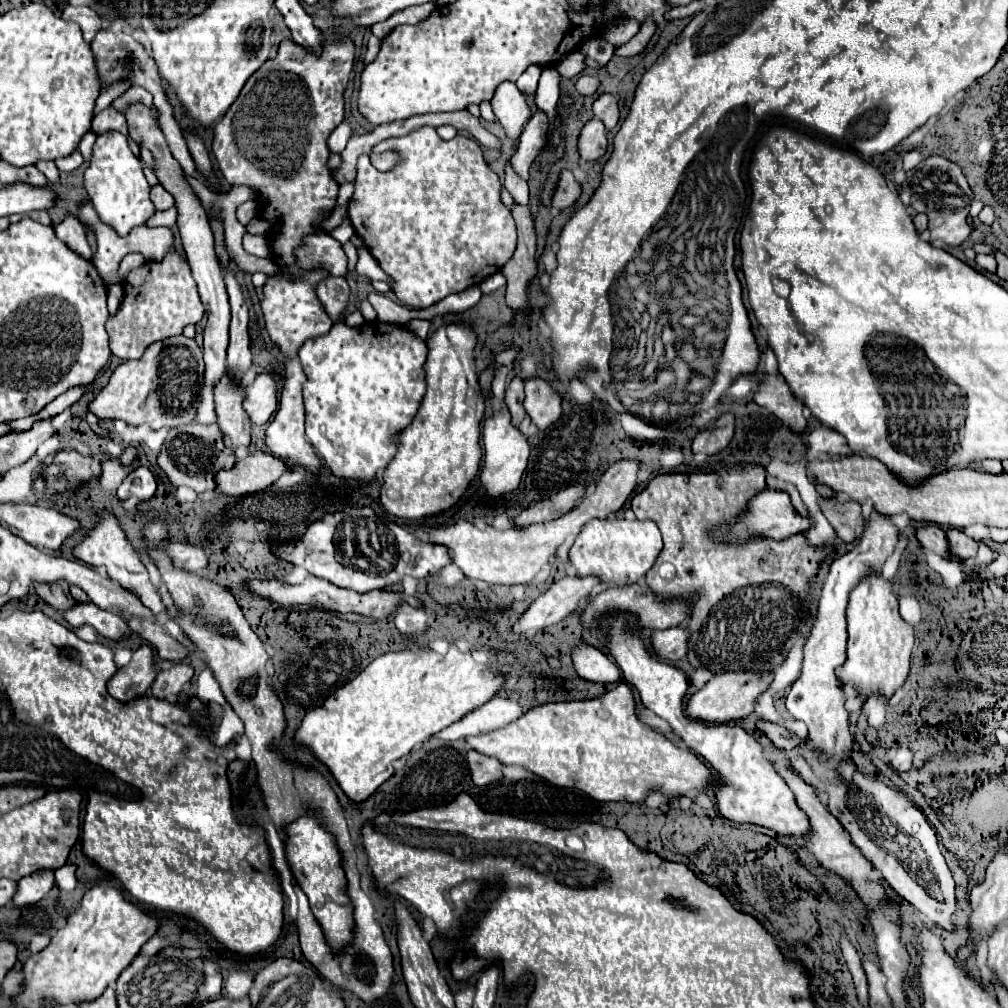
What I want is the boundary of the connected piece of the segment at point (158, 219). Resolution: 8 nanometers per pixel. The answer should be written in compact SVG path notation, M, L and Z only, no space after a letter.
M170 208L166 212L154 212L150 218L148 218L148 224L146 226L174 226L176 224L176 208Z

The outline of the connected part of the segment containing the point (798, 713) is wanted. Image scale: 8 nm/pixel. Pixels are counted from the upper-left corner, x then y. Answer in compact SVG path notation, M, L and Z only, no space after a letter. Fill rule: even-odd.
M872 510L870 522L862 534L860 544L856 544L850 552L834 558L830 566L830 574L824 582L822 596L818 602L816 622L812 634L804 646L804 670L802 676L792 684L792 690L786 698L788 712L802 720L808 726L810 742L816 750L824 750L828 754L846 756L852 750L852 732L848 728L848 712L844 708L844 690L842 680L836 676L836 668L846 660L846 606L850 590L856 586L860 578L868 572L880 572L884 560L894 552L898 544L900 530L880 512Z

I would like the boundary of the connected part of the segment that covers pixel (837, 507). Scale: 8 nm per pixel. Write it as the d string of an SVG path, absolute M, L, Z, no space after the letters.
M818 498L820 510L824 512L824 516L828 518L828 522L834 526L836 534L844 540L854 544L858 540L858 526L864 526L864 518L862 518L862 508L856 502L848 502L848 500L838 500L838 498Z

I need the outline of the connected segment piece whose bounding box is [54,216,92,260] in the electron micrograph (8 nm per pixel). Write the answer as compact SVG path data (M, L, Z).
M68 216L68 218L66 218L64 222L60 222L54 230L56 230L58 238L60 238L64 244L68 244L74 252L78 252L80 256L84 256L86 260L92 258L92 250L90 250L90 244L88 244L88 240L86 240L86 230L84 230L84 226L80 224L80 220Z

